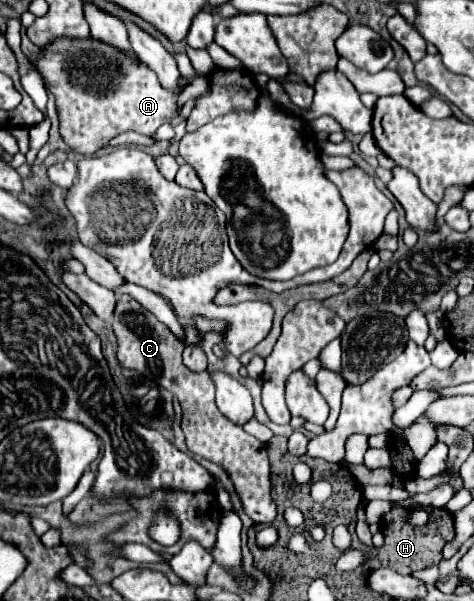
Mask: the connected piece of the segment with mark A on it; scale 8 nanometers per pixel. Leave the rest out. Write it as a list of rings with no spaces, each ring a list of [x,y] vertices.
[[[91,36],[89,40],[53,40],[53,44],[41,48],[37,66],[45,84],[53,86],[63,142],[83,156],[93,156],[101,148],[107,148],[111,138],[127,130],[155,134],[177,112],[179,86],[187,86],[187,82],[201,76],[199,72],[191,78],[181,76],[175,90],[161,88],[157,74],[145,62],[127,52],[117,52],[111,44],[101,44],[101,40],[93,40]]]

